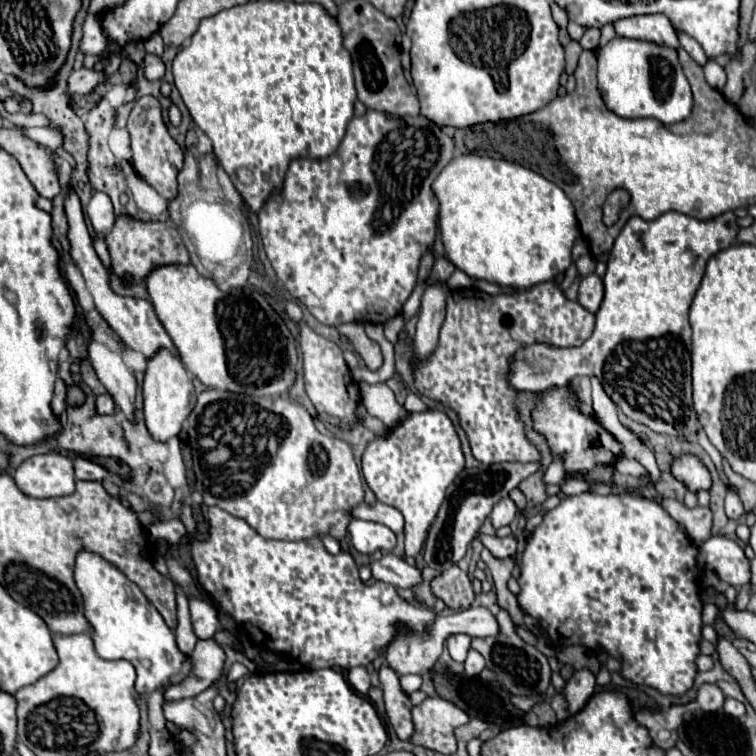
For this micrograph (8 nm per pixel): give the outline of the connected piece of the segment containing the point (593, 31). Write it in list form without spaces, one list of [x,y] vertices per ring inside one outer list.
[[[588,28],[580,40],[582,48],[586,50],[596,50],[598,48],[598,40],[600,40],[600,30],[598,28]]]

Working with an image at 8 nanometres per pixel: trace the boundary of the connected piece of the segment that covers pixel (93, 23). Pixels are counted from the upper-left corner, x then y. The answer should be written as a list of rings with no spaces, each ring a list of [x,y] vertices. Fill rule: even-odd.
[[[88,14],[84,22],[84,38],[80,44],[80,50],[86,54],[100,54],[108,48],[108,36],[102,26],[102,16]]]

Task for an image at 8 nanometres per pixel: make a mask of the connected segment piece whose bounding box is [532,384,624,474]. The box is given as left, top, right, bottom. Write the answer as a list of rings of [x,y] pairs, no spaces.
[[[570,384],[554,386],[540,392],[536,398],[536,406],[532,410],[532,422],[534,422],[534,430],[546,438],[550,452],[556,458],[562,458],[568,474],[588,472],[598,464],[610,466],[620,456],[624,456],[622,444],[598,422],[598,418],[588,416],[580,410],[578,396],[574,394]]]

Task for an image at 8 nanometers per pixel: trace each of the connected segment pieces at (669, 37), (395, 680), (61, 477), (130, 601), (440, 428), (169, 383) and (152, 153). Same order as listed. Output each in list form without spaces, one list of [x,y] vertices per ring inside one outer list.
[[[646,14],[646,16],[632,16],[614,22],[616,34],[622,38],[632,40],[646,40],[660,46],[680,48],[678,32],[672,22],[664,14]]]
[[[382,666],[378,674],[380,674],[382,690],[384,690],[384,704],[386,704],[388,720],[392,724],[392,728],[396,730],[398,738],[408,740],[414,732],[414,724],[412,724],[412,716],[410,716],[410,712],[412,712],[410,698],[400,686],[400,676],[390,666]]]
[[[58,452],[32,456],[18,466],[14,480],[24,494],[34,498],[70,496],[76,484],[74,460]]]
[[[80,550],[76,556],[76,566],[74,566],[74,582],[84,600],[84,616],[92,626],[92,640],[94,640],[94,648],[96,648],[98,656],[104,660],[124,658],[124,660],[132,662],[140,676],[140,686],[142,686],[142,690],[136,690],[138,694],[148,694],[164,684],[176,684],[190,672],[190,658],[182,656],[182,652],[178,650],[176,638],[174,638],[172,630],[166,626],[164,618],[148,602],[148,598],[140,592],[140,588],[134,582],[130,582],[116,566],[106,562],[96,552]]]
[[[424,410],[424,412],[408,412],[402,422],[394,426],[394,430],[388,430],[386,436],[376,436],[362,454],[362,476],[370,490],[376,494],[376,498],[382,504],[388,504],[402,512],[404,516],[404,534],[406,534],[405,556],[418,556],[430,526],[440,510],[440,504],[446,498],[446,488],[456,480],[456,476],[464,470],[464,452],[460,448],[458,432],[452,424],[452,420],[442,410]]]
[[[160,350],[154,358],[150,358],[142,392],[144,392],[144,418],[152,438],[158,442],[168,442],[170,438],[178,436],[182,430],[182,422],[192,412],[192,392],[194,392],[186,368],[180,362],[180,356],[176,356],[170,350]]]
[[[142,96],[136,100],[136,106],[128,118],[128,130],[132,138],[132,156],[134,156],[134,172],[148,182],[160,196],[166,200],[174,200],[178,194],[178,172],[184,168],[184,150],[178,142],[168,134],[166,124],[162,120],[162,108],[158,98]]]

